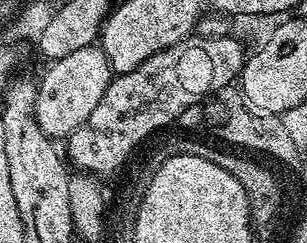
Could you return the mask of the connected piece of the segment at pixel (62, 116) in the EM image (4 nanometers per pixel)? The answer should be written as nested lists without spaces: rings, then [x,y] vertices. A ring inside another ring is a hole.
[[[91,46],[75,50],[66,57],[53,61],[49,65],[50,68],[43,74],[42,80],[37,81],[38,97],[36,98],[36,122],[40,122],[40,130],[44,130],[44,134],[51,138],[69,138],[70,135],[85,122],[88,114],[92,114],[92,110],[96,110],[96,102],[100,102],[100,98],[104,98],[104,90],[108,90],[112,79],[110,63],[104,55],[101,47]]]

